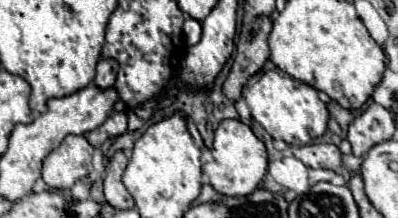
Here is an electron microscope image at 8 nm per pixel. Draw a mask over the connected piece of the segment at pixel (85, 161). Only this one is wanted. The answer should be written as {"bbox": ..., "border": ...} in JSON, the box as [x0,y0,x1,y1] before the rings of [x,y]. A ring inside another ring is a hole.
{"bbox":[42,136,92,190],"border":[[[66,136],[62,144],[44,158],[42,178],[54,190],[66,190],[92,170],[92,146],[84,136]]]}

